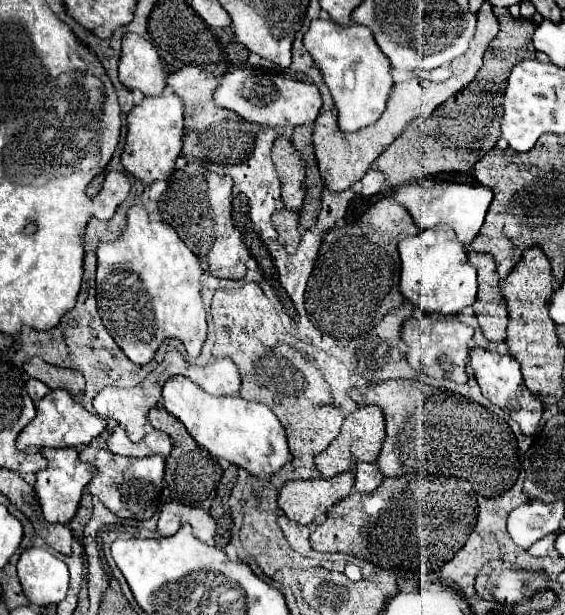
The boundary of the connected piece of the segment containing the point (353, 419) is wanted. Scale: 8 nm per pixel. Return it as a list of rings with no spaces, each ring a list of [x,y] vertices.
[[[376,405],[358,407],[352,415],[346,417],[346,421],[342,425],[342,431],[334,439],[334,443],[330,443],[330,447],[326,451],[316,455],[316,459],[314,459],[316,469],[322,473],[322,477],[334,477],[338,473],[352,471],[358,461],[374,463],[378,453],[380,453],[382,441],[384,441],[384,415],[382,415],[380,407],[376,407]]]

